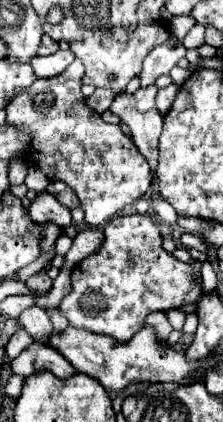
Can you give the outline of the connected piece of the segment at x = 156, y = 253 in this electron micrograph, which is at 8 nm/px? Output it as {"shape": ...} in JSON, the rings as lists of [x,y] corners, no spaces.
{"shape":[[[133,214],[109,220],[103,246],[73,268],[73,290],[61,302],[69,324],[107,334],[123,344],[145,326],[149,312],[181,308],[191,300],[195,304],[201,296],[201,286],[195,282],[201,262],[179,262],[161,248],[161,242],[159,228],[147,216]]]}

